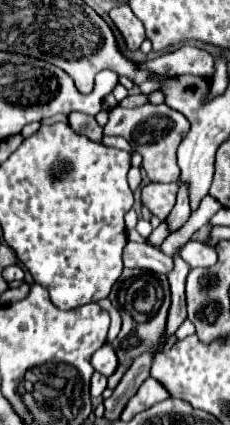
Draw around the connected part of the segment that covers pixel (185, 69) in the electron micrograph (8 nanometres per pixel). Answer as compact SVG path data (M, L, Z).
M182 46L176 52L144 62L144 68L156 74L170 74L170 76L196 74L202 78L212 78L214 74L212 58L208 56L208 52L202 48L194 48L194 46Z

